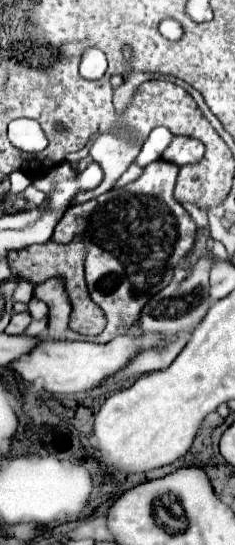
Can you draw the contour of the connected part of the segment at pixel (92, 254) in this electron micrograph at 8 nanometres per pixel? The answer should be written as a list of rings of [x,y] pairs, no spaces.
[[[155,161],[143,169],[143,175],[109,193],[91,199],[81,205],[69,207],[55,227],[51,241],[69,243],[75,235],[81,235],[87,245],[85,273],[91,299],[107,315],[107,327],[97,337],[81,337],[69,329],[71,303],[65,285],[59,277],[47,279],[35,285],[35,297],[49,307],[49,337],[65,341],[93,341],[109,343],[117,335],[137,335],[137,315],[141,307],[161,291],[173,279],[173,267],[183,259],[195,243],[195,221],[173,197],[173,183],[179,167],[175,163]]]

